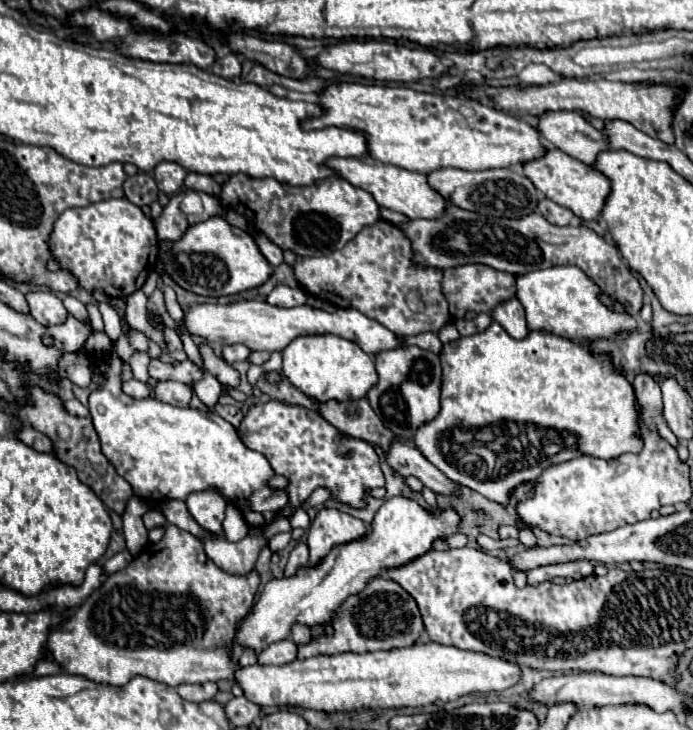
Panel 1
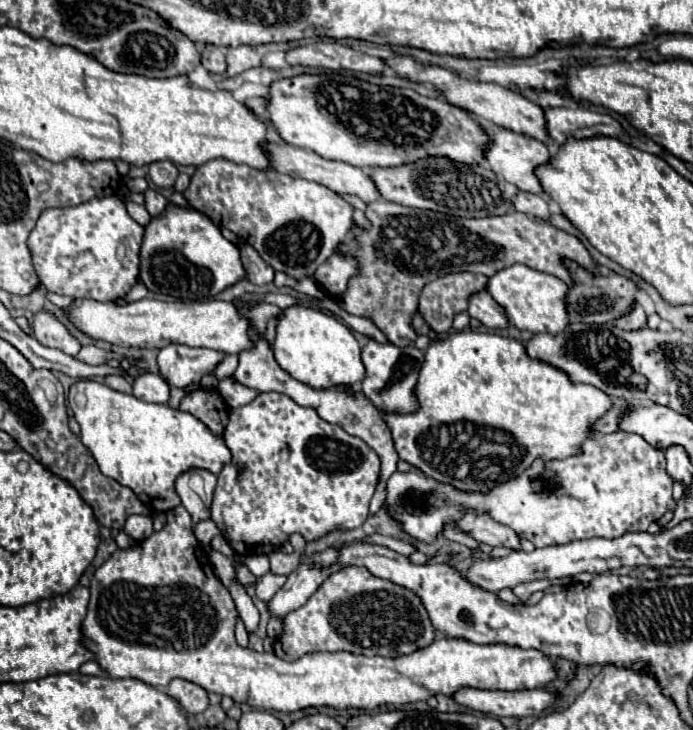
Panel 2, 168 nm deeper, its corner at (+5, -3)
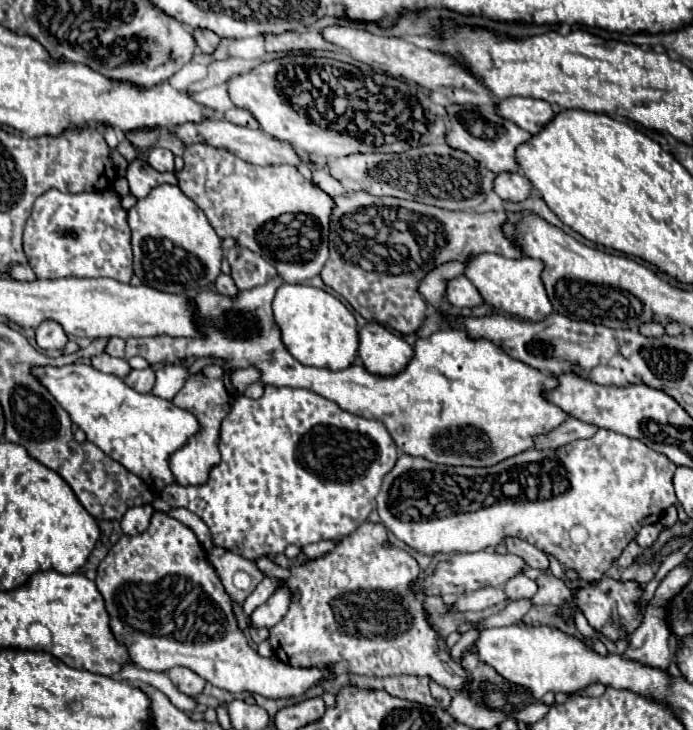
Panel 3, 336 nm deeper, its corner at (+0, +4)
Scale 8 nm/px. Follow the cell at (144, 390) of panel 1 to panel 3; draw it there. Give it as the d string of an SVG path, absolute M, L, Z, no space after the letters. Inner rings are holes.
M99 354L99 356L93 356L91 358L91 366L101 370L101 372L107 372L107 374L115 374L119 378L125 378L131 370L131 366L127 364L127 360L123 358L113 358L109 354Z

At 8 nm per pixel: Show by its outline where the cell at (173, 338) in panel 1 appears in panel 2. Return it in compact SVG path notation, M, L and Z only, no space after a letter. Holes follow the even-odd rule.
M168 345L158 353L160 375L172 387L186 387L192 383L200 383L202 375L212 373L222 361L224 353L214 349L194 349L188 345Z

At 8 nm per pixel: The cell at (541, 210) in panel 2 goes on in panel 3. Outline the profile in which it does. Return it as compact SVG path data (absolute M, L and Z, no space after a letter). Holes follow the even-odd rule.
M515 170L511 174L495 176L495 194L499 194L503 200L521 202L529 196L529 192L531 192L531 184L519 170Z

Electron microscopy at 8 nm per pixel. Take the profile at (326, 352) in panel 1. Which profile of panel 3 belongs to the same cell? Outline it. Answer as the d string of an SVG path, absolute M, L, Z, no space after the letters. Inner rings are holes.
M283 282L273 298L275 322L281 328L287 350L303 364L327 370L343 370L357 358L359 328L353 314L333 294L305 284Z

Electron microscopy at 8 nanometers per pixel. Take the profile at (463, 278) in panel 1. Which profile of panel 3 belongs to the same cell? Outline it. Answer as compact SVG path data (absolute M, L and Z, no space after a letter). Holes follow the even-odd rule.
M445 262L443 266L435 266L435 270L427 272L423 282L419 282L419 294L425 298L425 302L433 308L439 308L445 296L447 280L463 274L461 262Z

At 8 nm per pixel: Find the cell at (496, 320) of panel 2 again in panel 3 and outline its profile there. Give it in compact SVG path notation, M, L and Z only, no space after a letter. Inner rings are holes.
M457 276L457 278L453 278L453 280L447 282L445 298L453 306L457 306L457 308L465 308L465 306L473 308L473 306L477 306L477 304L483 302L483 298L475 290L475 286L465 276Z

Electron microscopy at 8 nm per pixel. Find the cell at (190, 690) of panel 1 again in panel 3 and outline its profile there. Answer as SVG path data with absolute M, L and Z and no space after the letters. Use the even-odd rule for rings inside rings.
M185 666L171 668L167 672L167 676L187 696L195 696L195 694L199 694L205 688L205 680L199 674L195 674L191 668L185 668Z

